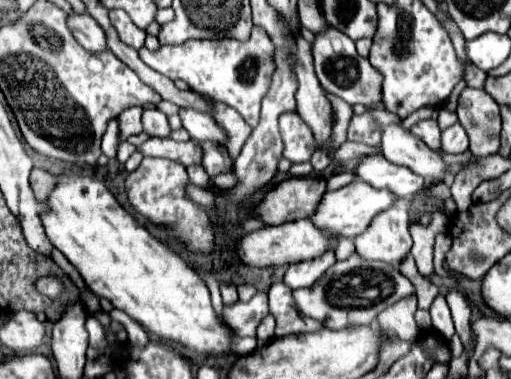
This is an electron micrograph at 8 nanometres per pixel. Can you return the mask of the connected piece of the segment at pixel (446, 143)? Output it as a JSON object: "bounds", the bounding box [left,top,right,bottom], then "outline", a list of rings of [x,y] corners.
{"bounds":[442,122,468,154],"outline":[[[456,122],[442,132],[442,152],[462,154],[464,150],[468,150],[468,136],[464,134],[464,128],[460,126],[460,122]]]}

